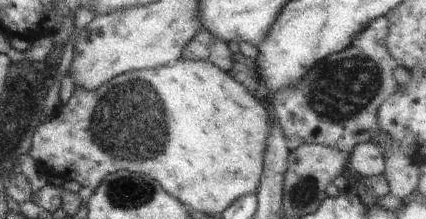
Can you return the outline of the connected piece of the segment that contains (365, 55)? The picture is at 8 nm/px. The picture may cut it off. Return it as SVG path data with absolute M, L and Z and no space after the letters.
M386 16L375 19L346 49L330 55L329 58L324 58L322 63L318 63L318 67L309 68L296 86L278 94L272 94L269 103L270 115L277 120L288 141L294 141L296 146L308 143L320 144L345 152L350 157L351 151L359 143L374 139L374 135L382 129L377 118L379 107L390 99L398 88L394 79L397 63L385 44L388 34L389 19Z

